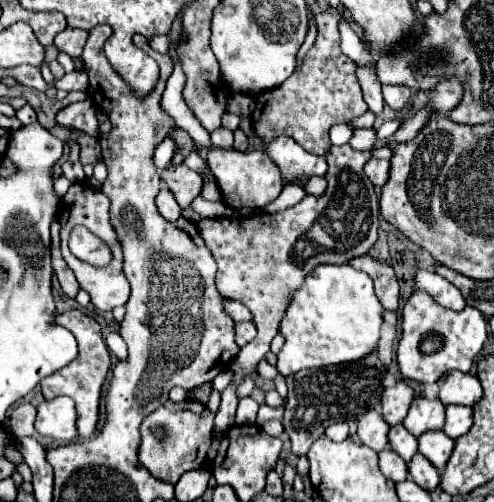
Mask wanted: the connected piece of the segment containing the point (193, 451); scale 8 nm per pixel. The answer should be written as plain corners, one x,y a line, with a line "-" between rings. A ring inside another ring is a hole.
187,398
185,402
165,402
153,414
149,414
141,424
141,446
139,460
141,464
159,480
175,484
183,472
197,470
205,464
207,450
213,438
213,414
199,402
-
163,426
167,430
167,438
155,438
153,428

